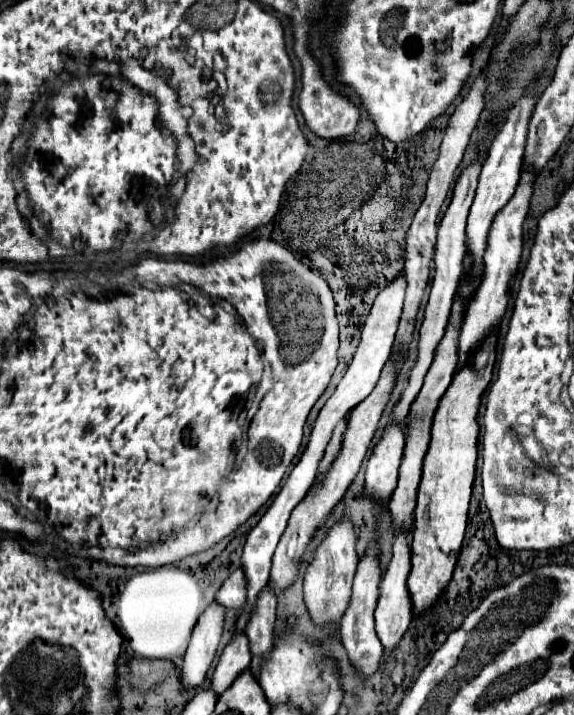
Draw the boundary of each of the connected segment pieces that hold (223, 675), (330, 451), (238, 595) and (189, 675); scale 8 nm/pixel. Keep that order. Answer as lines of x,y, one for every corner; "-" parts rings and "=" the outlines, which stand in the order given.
247,635
233,637
223,649
217,669
213,673
213,691
221,695
235,681
235,677
247,669
247,665
251,665
251,649
247,649
=
345,419
337,425
337,429
335,429
335,433
333,433
333,439
331,439
331,443
329,443
327,451
325,451
325,457
323,457
321,465
319,465
319,473
321,473
321,471
325,471
325,469
327,469
327,465
335,459
335,453
337,453
337,449
339,449
339,439
341,439
343,429
345,429
=
243,567
235,569
225,583
221,585
217,593
217,601
225,605
227,609
241,609
243,601
247,601
247,577
243,573
=
211,601
211,607
207,607
201,613
195,625
189,649
183,657
181,681
185,689
197,689
199,685
203,685
223,635
223,623
225,623
225,609
221,605
215,605
215,601

